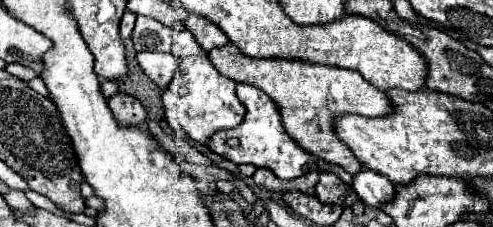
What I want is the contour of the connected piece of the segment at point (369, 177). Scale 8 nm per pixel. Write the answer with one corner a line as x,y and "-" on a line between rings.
362,169
356,175
352,175
352,189
366,205
380,207
380,203
386,203
392,199
394,185
386,177
370,169

